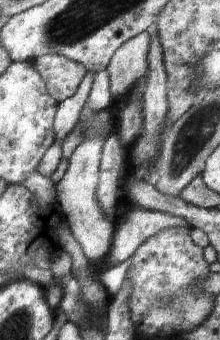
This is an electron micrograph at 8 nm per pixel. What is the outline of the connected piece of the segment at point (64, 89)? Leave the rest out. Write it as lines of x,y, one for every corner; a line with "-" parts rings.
49,53
26,62
39,72
48,92
59,102
74,95
87,72
82,64
57,53

